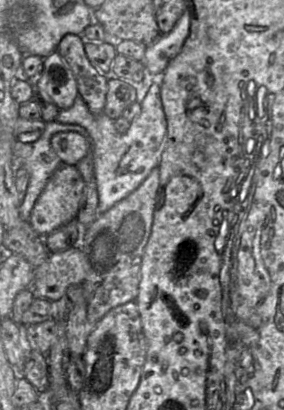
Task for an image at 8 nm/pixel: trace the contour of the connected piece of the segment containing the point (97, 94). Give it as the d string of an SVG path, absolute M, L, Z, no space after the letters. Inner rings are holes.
M66 34L62 37L57 51L69 65L78 86L78 93L93 114L104 113L107 94L107 77L89 61L83 36Z

